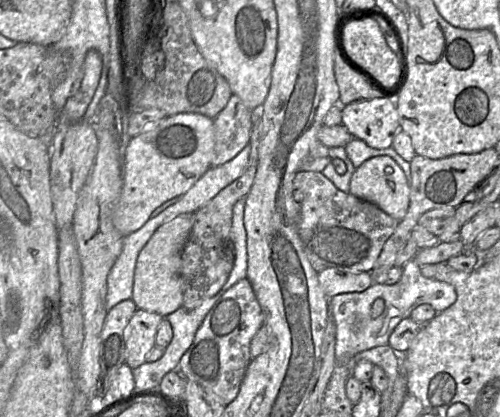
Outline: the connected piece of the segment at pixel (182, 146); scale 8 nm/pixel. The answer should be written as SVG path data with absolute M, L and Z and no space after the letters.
M178 113L165 117L156 122L154 128L126 139L122 170L123 187L112 214L115 228L123 236L127 236L144 226L153 211L163 203L184 195L211 167L214 144L213 119L194 113Z

